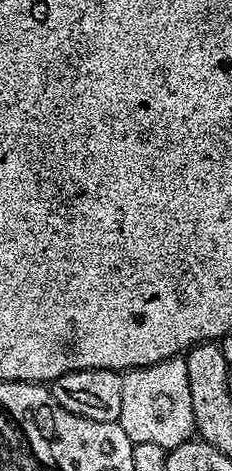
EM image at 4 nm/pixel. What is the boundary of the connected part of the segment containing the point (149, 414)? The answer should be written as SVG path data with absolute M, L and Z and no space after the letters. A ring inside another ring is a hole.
M171 357L149 367L128 369L122 375L121 414L117 422L134 445L148 442L168 452L189 440L195 432L195 419L185 358Z

